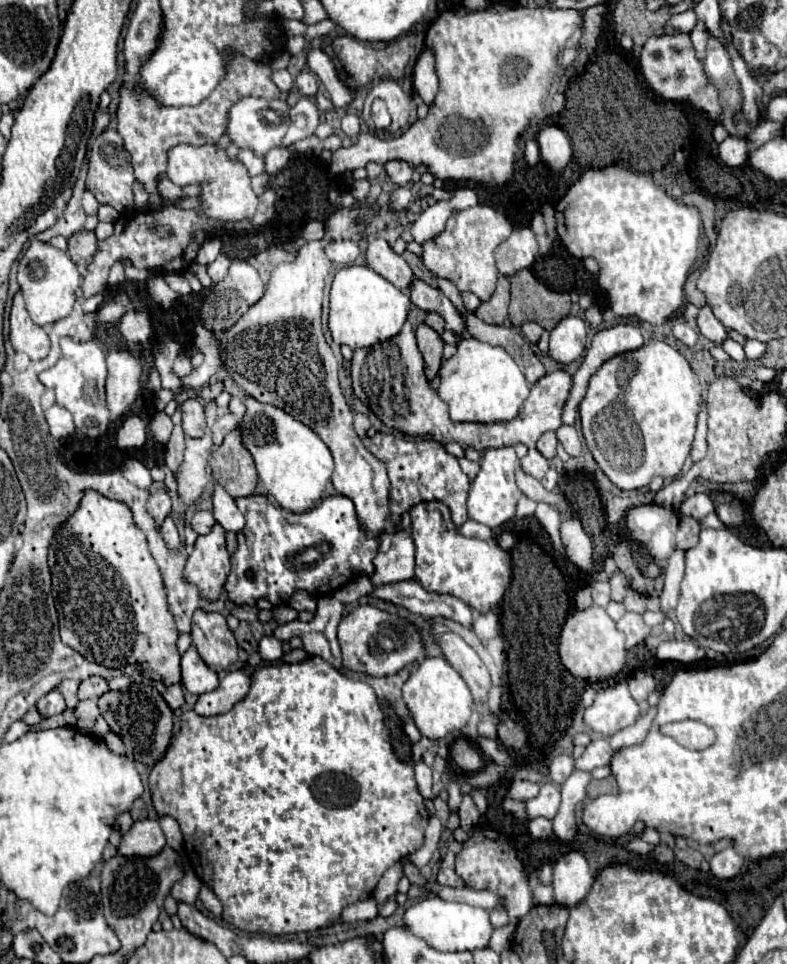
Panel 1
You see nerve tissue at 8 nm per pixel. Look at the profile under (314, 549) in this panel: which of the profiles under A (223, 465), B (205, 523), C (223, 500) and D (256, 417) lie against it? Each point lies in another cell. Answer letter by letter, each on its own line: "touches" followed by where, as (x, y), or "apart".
A: touches (245, 496)
B: apart
C: touches (243, 516)
D: touches (289, 510)

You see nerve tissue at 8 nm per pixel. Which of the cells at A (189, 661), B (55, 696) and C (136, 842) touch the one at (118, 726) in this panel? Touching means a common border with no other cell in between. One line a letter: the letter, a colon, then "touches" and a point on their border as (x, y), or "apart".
A: apart
B: apart
C: apart

